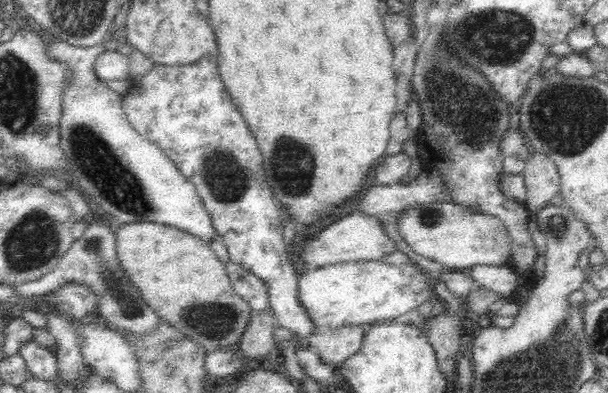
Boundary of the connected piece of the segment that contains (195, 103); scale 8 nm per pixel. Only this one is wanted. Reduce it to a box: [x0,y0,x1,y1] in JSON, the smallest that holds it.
[120,57,320,340]

